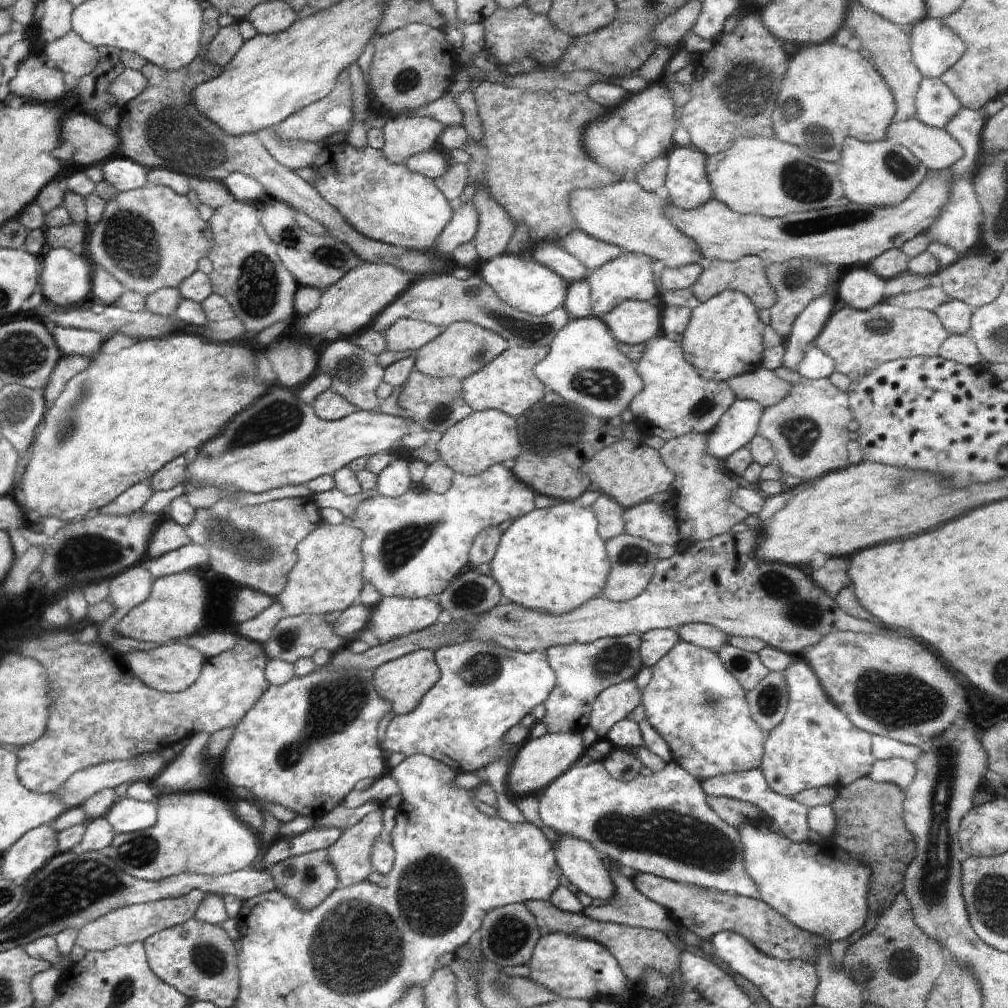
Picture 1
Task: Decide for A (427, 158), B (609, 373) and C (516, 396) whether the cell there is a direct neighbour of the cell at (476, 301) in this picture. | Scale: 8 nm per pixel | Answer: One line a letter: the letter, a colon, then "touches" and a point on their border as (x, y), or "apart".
A: apart
B: touches (562, 327)
C: touches (523, 346)

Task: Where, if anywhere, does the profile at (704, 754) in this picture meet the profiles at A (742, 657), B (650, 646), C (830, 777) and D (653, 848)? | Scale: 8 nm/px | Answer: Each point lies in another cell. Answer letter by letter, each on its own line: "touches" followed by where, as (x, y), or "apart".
A: touches (729, 671)
B: touches (665, 653)
C: touches (762, 750)
D: touches (686, 770)

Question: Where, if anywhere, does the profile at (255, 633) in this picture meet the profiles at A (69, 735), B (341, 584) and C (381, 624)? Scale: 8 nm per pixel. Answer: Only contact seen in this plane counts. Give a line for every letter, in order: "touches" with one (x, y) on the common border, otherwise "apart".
A: touches (249, 639)
B: touches (282, 607)
C: apart

